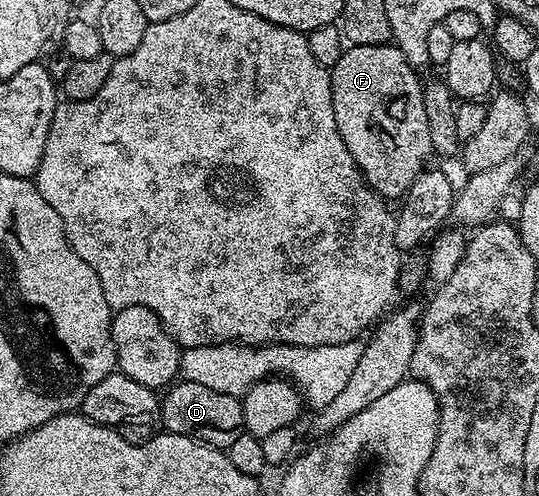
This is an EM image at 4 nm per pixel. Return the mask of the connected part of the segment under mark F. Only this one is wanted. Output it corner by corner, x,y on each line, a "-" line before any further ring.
394,44
387,46
348,46
344,55
330,67
332,75
332,103
334,120
342,136
342,144
354,156
358,168
369,186
385,200
403,199
404,193
429,165
428,156
433,153
427,128
421,79
417,71
402,56

